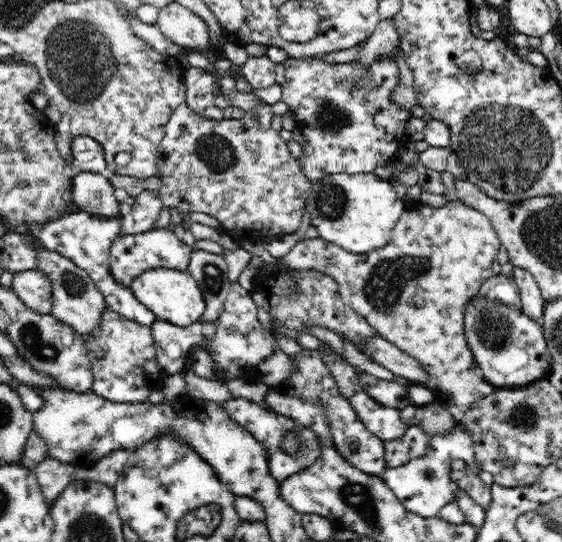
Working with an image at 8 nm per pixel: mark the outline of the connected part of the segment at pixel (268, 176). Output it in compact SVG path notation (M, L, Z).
M262 100L255 109L247 111L244 118L218 121L199 115L183 102L173 110L164 127L165 133L157 153L158 172L153 177L139 180L117 175L108 167L100 174L111 182L119 201L125 196L135 197L145 190L155 190L161 196L164 207L176 207L181 214L206 213L218 219L224 232L234 239L259 239L263 235L279 235L282 238L299 229L312 181L303 173L298 158L289 151L289 144L271 128L273 116L271 105Z

